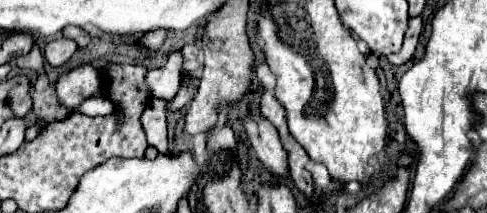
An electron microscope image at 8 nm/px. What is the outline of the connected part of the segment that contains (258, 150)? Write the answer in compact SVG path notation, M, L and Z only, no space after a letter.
M249 116L243 120L243 124L259 162L275 178L289 176L289 154L281 144L277 128L263 116Z

